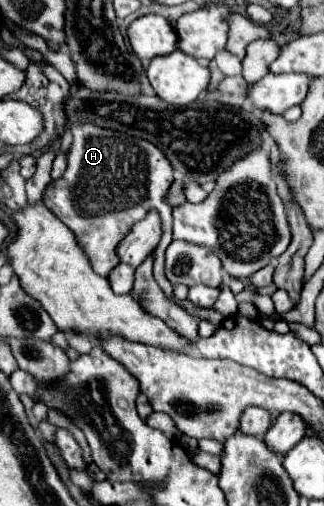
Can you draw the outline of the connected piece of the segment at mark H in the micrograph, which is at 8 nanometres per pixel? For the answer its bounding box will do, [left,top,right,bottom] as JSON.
[43,123,225,327]

